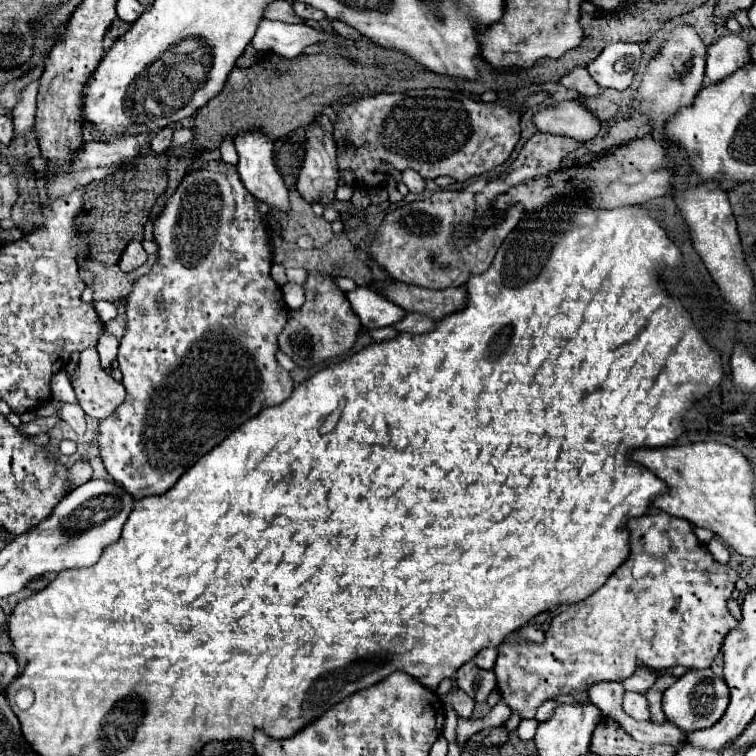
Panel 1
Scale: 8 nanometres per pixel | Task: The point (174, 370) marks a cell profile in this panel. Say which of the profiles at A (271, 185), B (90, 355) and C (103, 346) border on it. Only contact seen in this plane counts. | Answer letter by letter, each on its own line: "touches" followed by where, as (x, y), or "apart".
A: touches (244, 185)
B: touches (119, 404)
C: touches (118, 350)

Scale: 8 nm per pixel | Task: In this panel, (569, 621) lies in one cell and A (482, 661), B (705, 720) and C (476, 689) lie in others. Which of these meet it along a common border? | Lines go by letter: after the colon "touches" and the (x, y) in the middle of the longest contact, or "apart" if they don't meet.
A: touches (496, 659)
B: touches (699, 668)
C: touches (495, 678)

